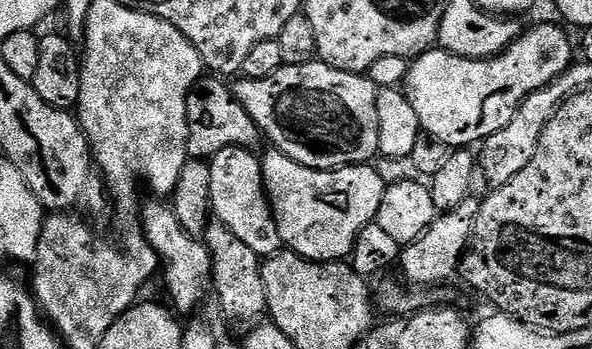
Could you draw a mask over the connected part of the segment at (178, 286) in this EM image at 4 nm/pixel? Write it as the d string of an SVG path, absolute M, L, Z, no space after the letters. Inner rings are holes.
M151 198L141 208L143 224L141 230L151 244L151 249L159 256L161 277L175 303L174 311L191 312L202 300L212 299L213 281L211 278L211 255L202 239L185 234L185 226L171 209L170 203L159 198Z

